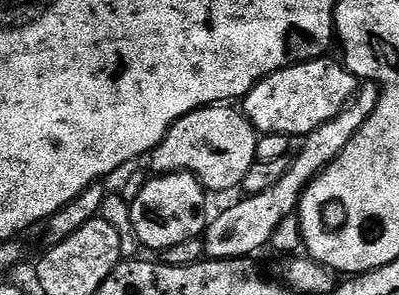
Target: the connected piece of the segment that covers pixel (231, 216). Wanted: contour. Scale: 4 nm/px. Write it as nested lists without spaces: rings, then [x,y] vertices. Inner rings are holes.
[[[366,82],[345,106],[343,113],[339,113],[339,117],[335,117],[327,125],[319,125],[319,129],[315,129],[312,136],[304,140],[305,148],[297,156],[292,156],[287,173],[278,183],[271,185],[267,193],[241,197],[238,203],[231,204],[214,219],[212,216],[203,232],[205,255],[209,259],[244,259],[256,256],[256,251],[261,251],[264,247],[268,248],[273,242],[275,229],[296,212],[305,186],[331,161],[335,161],[339,153],[343,153],[347,141],[351,141],[351,137],[359,133],[361,123],[367,121],[371,113],[375,113],[378,94],[377,84]]]

